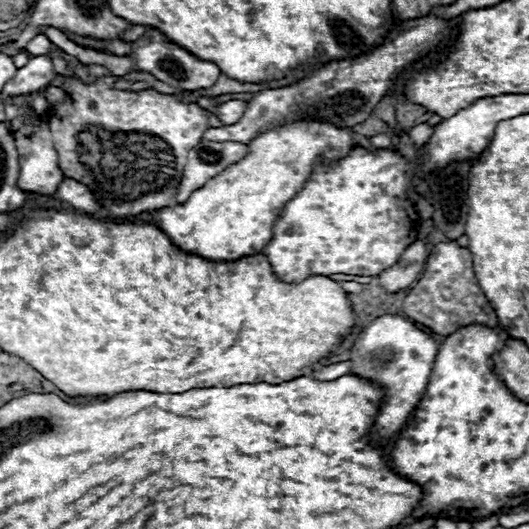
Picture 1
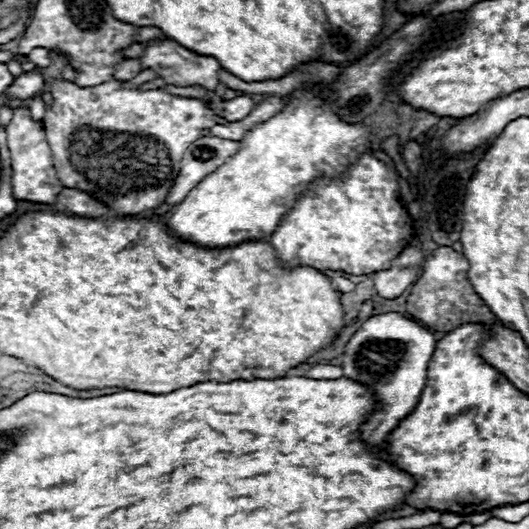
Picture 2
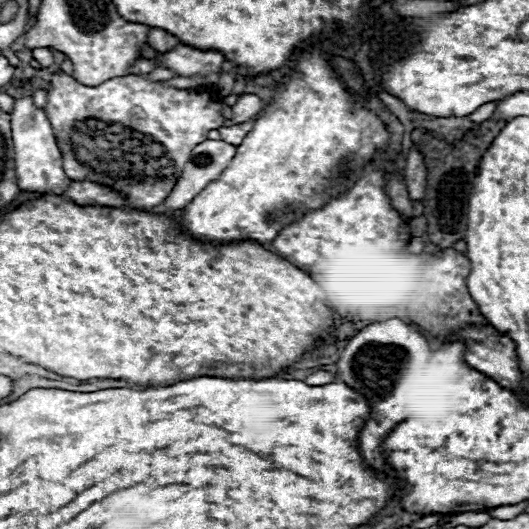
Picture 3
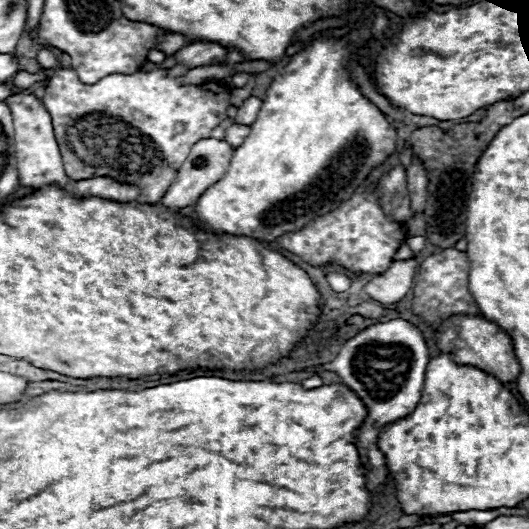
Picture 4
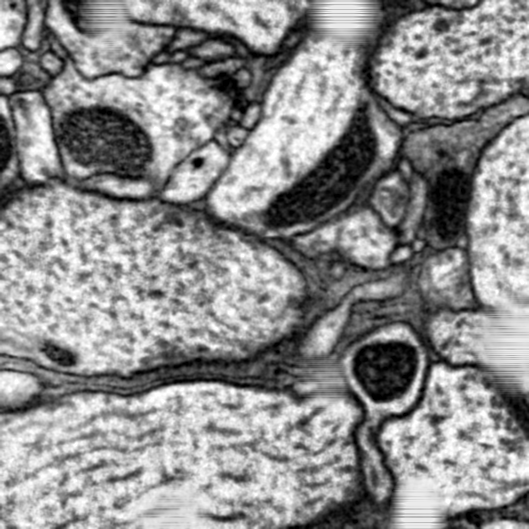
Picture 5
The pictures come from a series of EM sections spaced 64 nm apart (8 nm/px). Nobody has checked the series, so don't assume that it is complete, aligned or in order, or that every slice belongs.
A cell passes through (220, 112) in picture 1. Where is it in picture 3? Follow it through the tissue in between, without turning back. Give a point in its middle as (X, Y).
(248, 106)

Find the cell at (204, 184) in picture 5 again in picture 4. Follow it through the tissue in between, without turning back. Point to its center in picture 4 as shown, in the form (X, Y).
(208, 162)

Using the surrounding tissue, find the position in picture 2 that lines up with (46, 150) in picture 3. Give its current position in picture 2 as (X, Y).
(43, 156)

